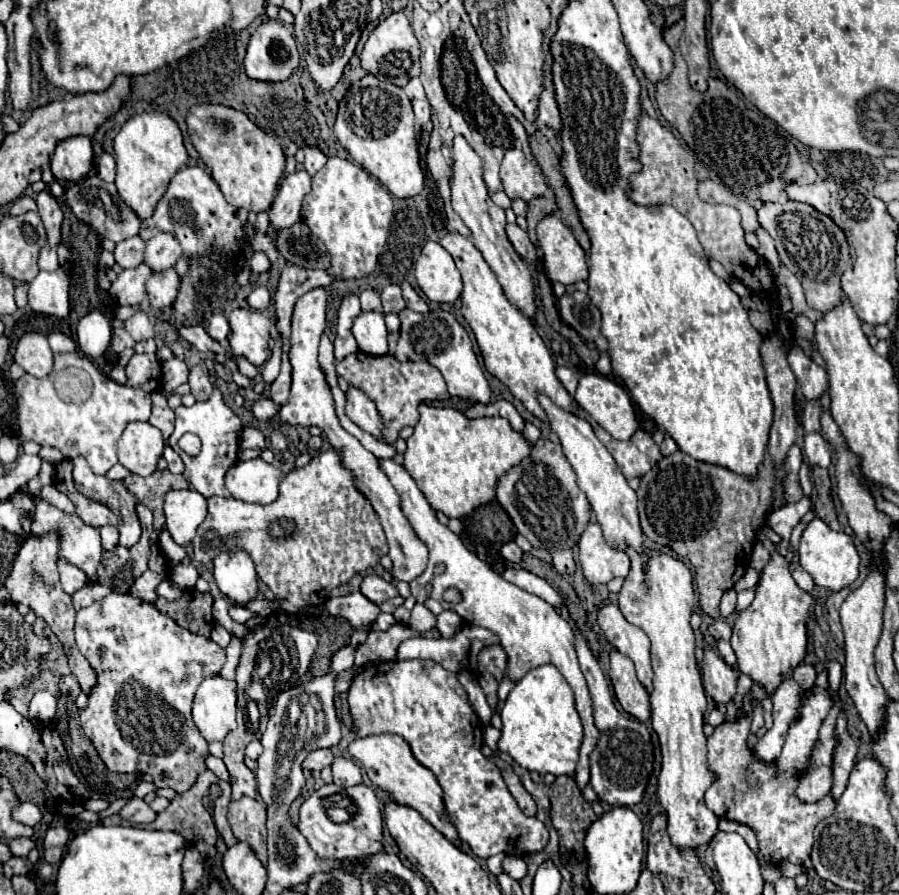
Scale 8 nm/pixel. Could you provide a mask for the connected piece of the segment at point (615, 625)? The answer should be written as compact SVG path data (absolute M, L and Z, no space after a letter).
M617 605L603 607L599 611L597 621L599 621L607 641L617 651L627 655L635 663L639 683L647 689L647 693L651 693L651 689L653 689L653 667L651 667L651 661L649 661L649 639L647 639L647 635L639 627L627 623Z

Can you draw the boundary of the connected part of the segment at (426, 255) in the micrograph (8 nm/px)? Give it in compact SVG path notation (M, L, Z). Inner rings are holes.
M435 241L425 243L415 263L415 279L421 291L437 303L455 303L463 291L453 257Z

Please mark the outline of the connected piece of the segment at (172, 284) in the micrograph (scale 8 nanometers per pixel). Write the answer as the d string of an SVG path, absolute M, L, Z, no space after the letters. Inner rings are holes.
M175 267L165 269L163 273L151 273L151 277L147 279L147 295L153 309L171 305L177 297L177 289L179 289L179 275Z

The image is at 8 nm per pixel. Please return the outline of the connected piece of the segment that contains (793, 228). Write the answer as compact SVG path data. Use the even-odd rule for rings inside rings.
M797 201L763 203L757 209L759 223L769 231L775 241L781 263L801 281L807 305L817 311L831 311L843 301L841 275L849 267L849 245L843 229L831 217L819 213L815 207Z

